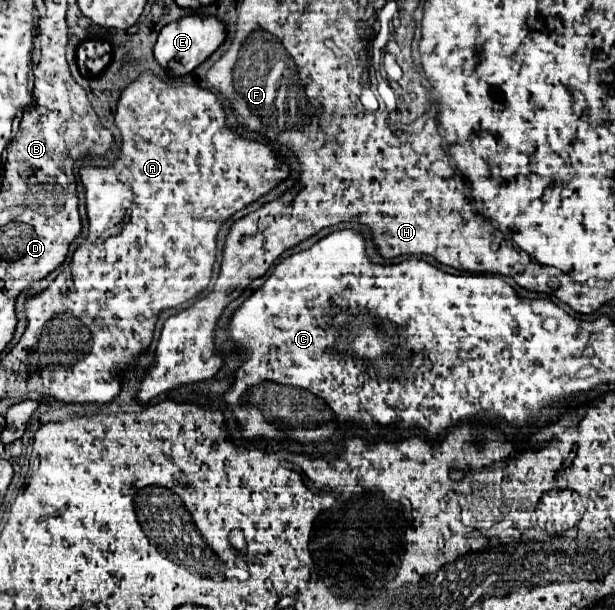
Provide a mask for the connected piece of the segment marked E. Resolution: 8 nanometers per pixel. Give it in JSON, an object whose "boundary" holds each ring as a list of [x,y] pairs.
{"boundary":[[[185,16],[167,24],[155,44],[155,60],[169,70],[173,76],[185,76],[193,72],[201,62],[205,62],[227,38],[225,22],[215,16]]]}

